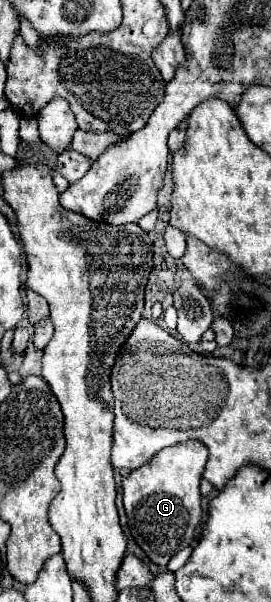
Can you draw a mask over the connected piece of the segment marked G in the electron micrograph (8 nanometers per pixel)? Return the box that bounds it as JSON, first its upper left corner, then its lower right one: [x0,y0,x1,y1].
[123,440,207,566]

